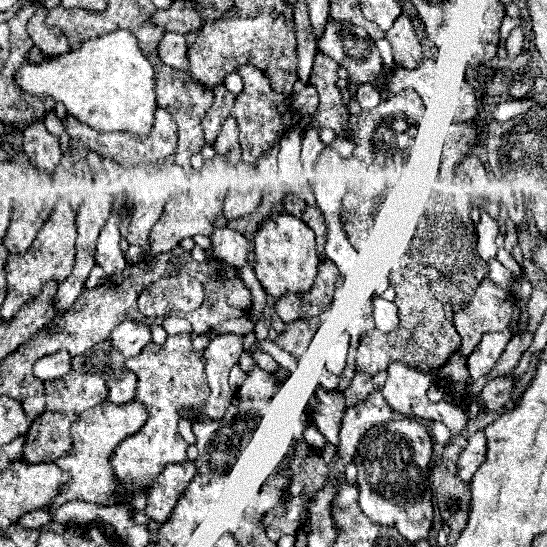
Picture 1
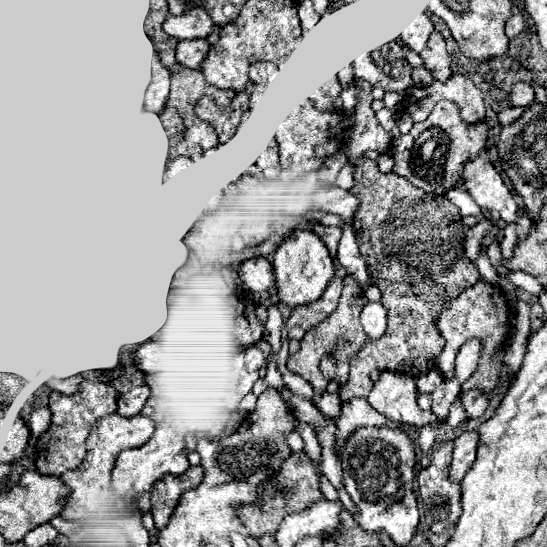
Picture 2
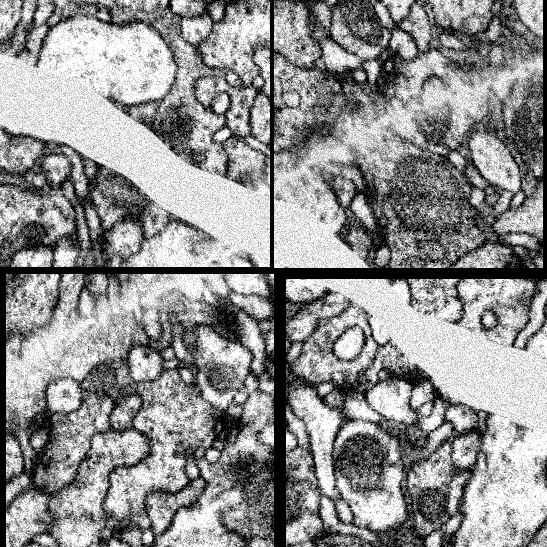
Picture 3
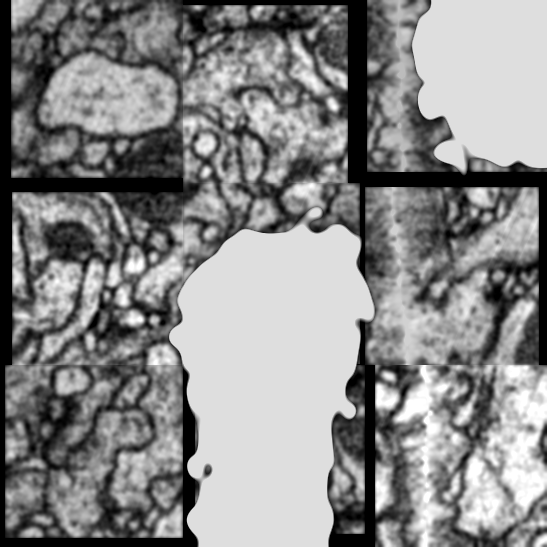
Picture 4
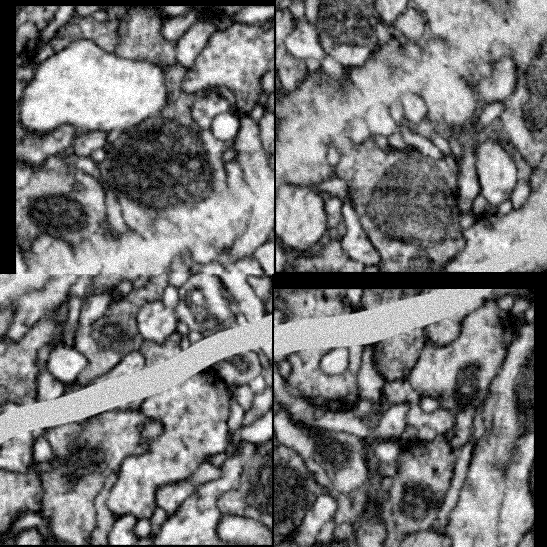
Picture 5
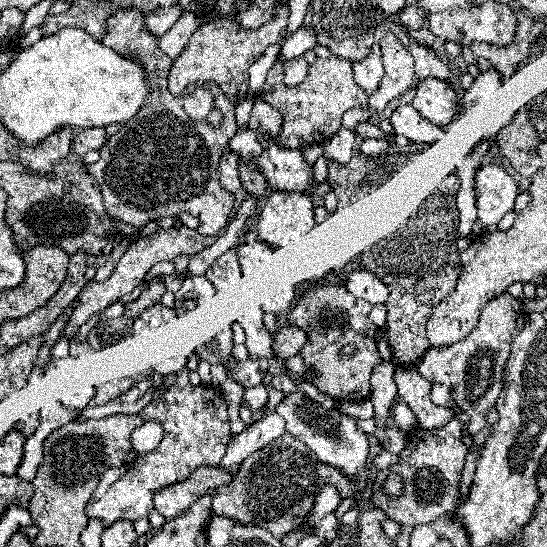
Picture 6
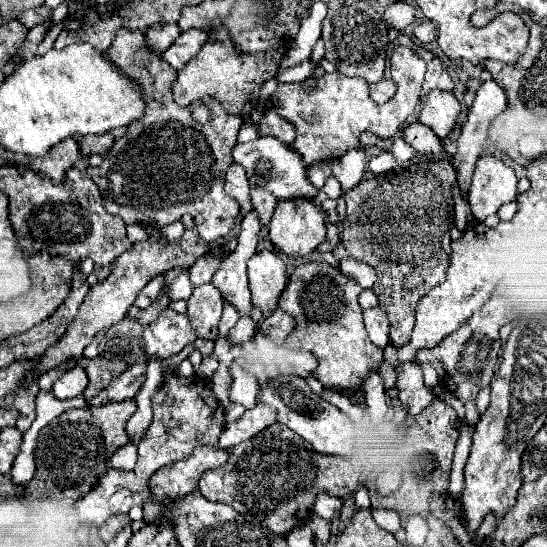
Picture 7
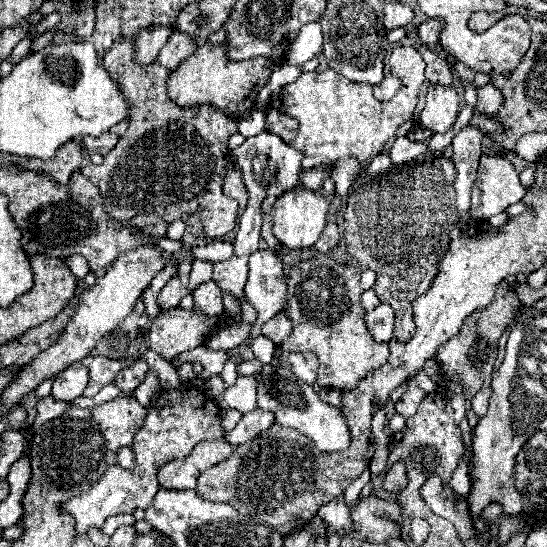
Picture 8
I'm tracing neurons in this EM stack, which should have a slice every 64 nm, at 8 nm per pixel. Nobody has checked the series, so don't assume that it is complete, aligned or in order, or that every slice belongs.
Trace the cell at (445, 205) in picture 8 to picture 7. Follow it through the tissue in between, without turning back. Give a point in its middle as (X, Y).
(400, 223)

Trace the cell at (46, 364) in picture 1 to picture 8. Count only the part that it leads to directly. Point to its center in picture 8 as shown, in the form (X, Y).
(70, 384)

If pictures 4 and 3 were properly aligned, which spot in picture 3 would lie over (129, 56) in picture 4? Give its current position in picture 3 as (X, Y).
(122, 19)

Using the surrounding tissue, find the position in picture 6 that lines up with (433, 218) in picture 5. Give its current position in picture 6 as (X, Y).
(436, 246)

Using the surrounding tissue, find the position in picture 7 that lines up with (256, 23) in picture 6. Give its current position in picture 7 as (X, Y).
(266, 39)

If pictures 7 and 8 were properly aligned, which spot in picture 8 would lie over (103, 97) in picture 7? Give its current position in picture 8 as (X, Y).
(103, 97)

